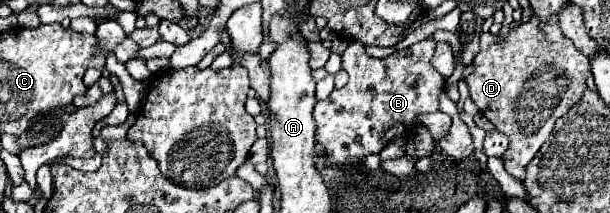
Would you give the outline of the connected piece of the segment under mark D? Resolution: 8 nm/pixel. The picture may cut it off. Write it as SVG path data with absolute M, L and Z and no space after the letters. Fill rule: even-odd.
M532 16L530 22L510 30L502 40L490 32L480 36L480 54L474 58L472 74L464 80L480 114L510 140L510 148L502 156L506 172L524 182L526 164L550 136L556 118L582 98L588 76L590 60L574 48L570 38L562 36L558 16L544 30L540 30L540 20ZM558 62L560 72L556 72Z

